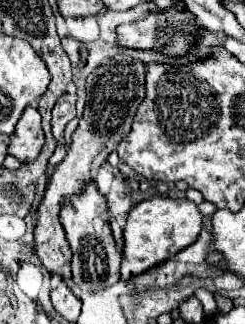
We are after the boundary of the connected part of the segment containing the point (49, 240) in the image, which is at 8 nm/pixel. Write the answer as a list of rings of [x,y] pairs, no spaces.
[[[131,61],[127,65],[103,65],[95,69],[87,77],[87,103],[83,117],[71,137],[65,159],[53,169],[43,199],[37,207],[37,225],[35,225],[35,253],[41,263],[53,271],[61,273],[67,281],[71,279],[71,251],[65,239],[63,225],[59,221],[59,211],[63,201],[73,195],[79,195],[87,183],[95,183],[99,167],[107,161],[107,157],[117,149],[119,141],[131,131],[131,123],[135,111],[145,97],[145,71],[147,67],[139,61]]]

